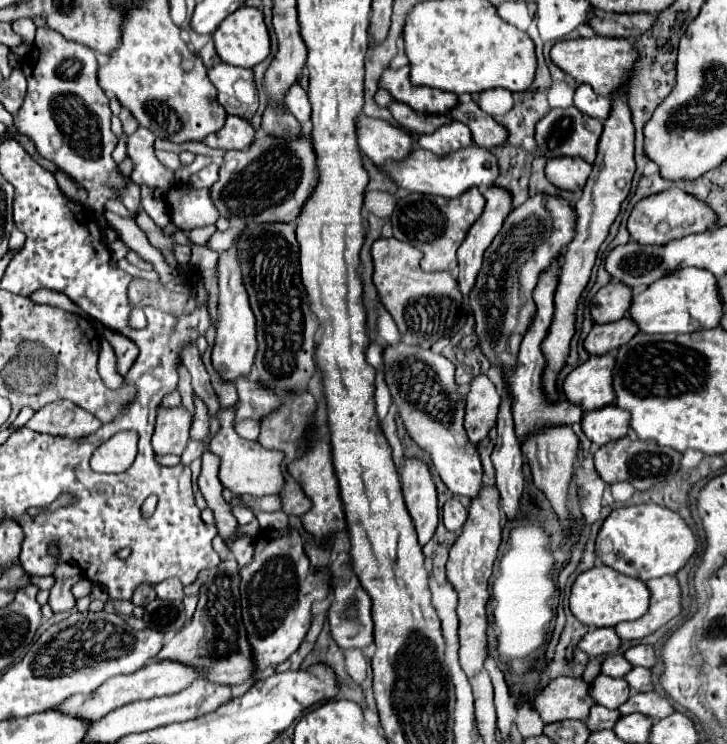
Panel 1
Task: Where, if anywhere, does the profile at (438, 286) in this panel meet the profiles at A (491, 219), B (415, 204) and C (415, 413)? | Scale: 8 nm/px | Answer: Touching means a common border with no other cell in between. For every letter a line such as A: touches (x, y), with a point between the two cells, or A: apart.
A: touches (458, 285)
B: touches (421, 257)
C: touches (410, 341)

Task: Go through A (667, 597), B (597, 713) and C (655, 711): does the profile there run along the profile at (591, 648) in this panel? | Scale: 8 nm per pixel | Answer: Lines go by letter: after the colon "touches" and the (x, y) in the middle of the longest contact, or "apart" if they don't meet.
A: touches (617, 635)
B: apart
C: apart

